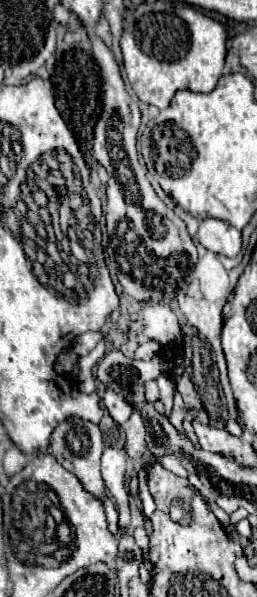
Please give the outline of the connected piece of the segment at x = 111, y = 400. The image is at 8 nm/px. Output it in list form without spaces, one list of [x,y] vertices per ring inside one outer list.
[[[106,390],[104,398],[102,398],[102,404],[104,404],[104,408],[108,410],[108,414],[112,416],[112,420],[114,420],[116,424],[120,424],[120,426],[122,426],[122,424],[130,418],[130,414],[132,414],[130,404],[124,402],[124,398],[120,398],[114,390]]]

